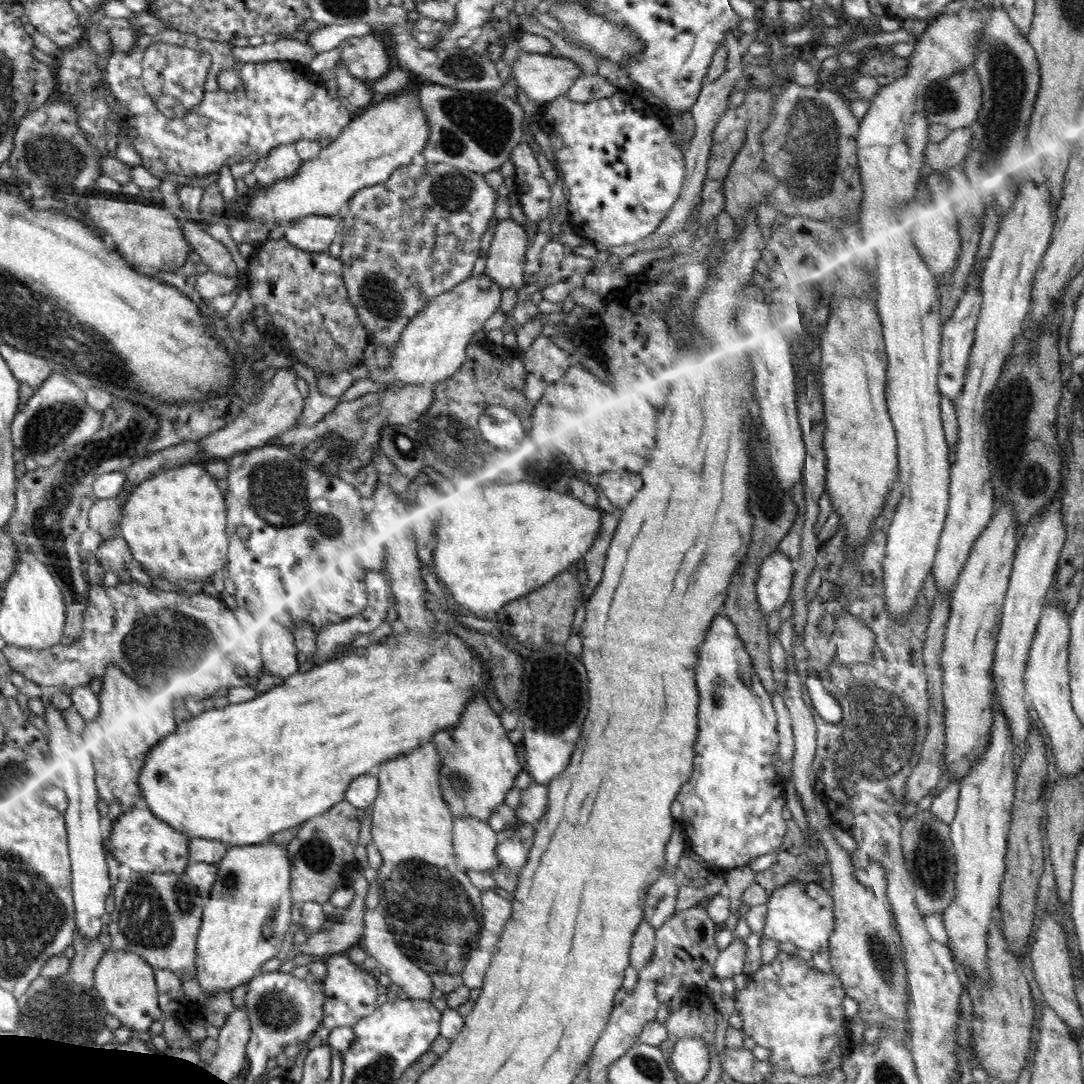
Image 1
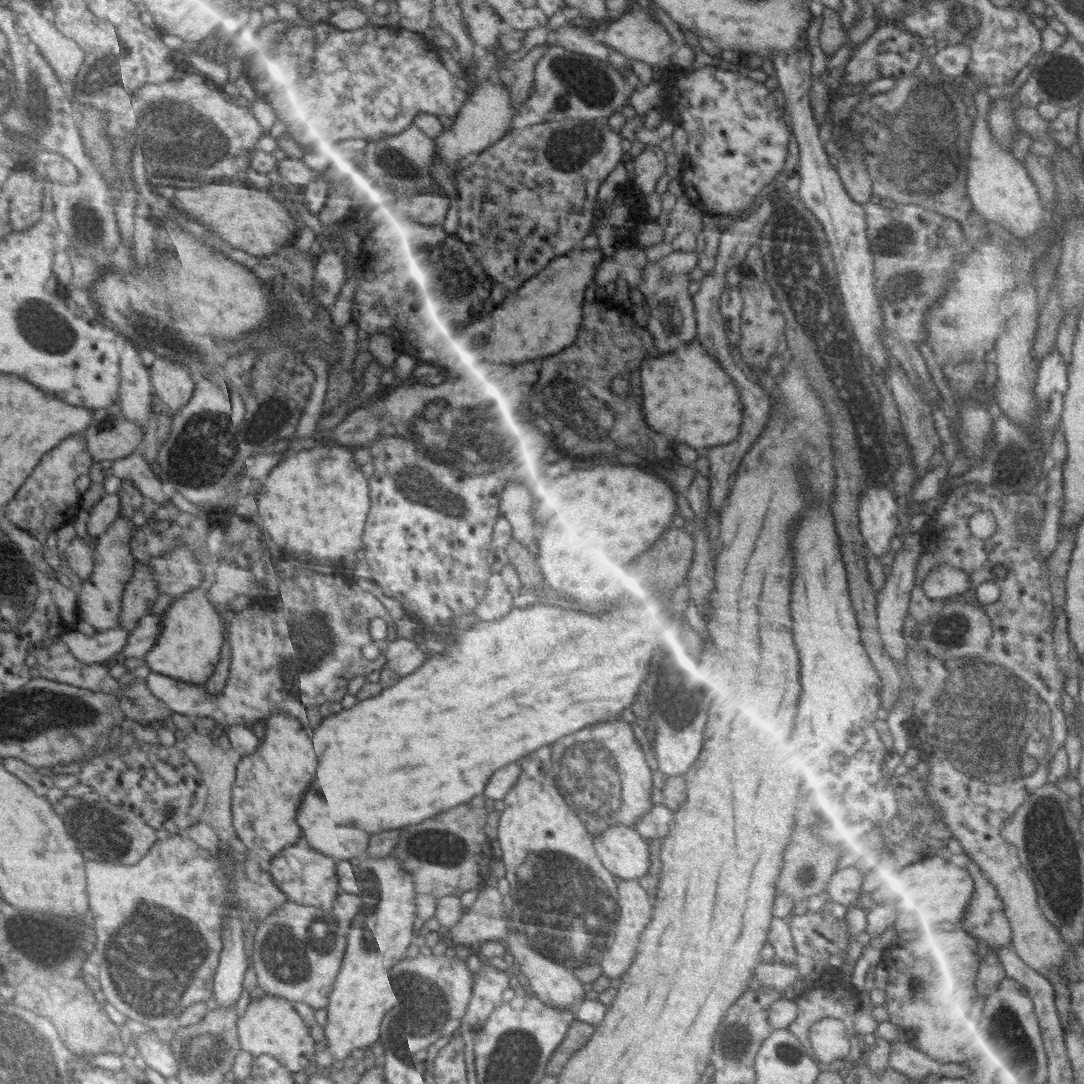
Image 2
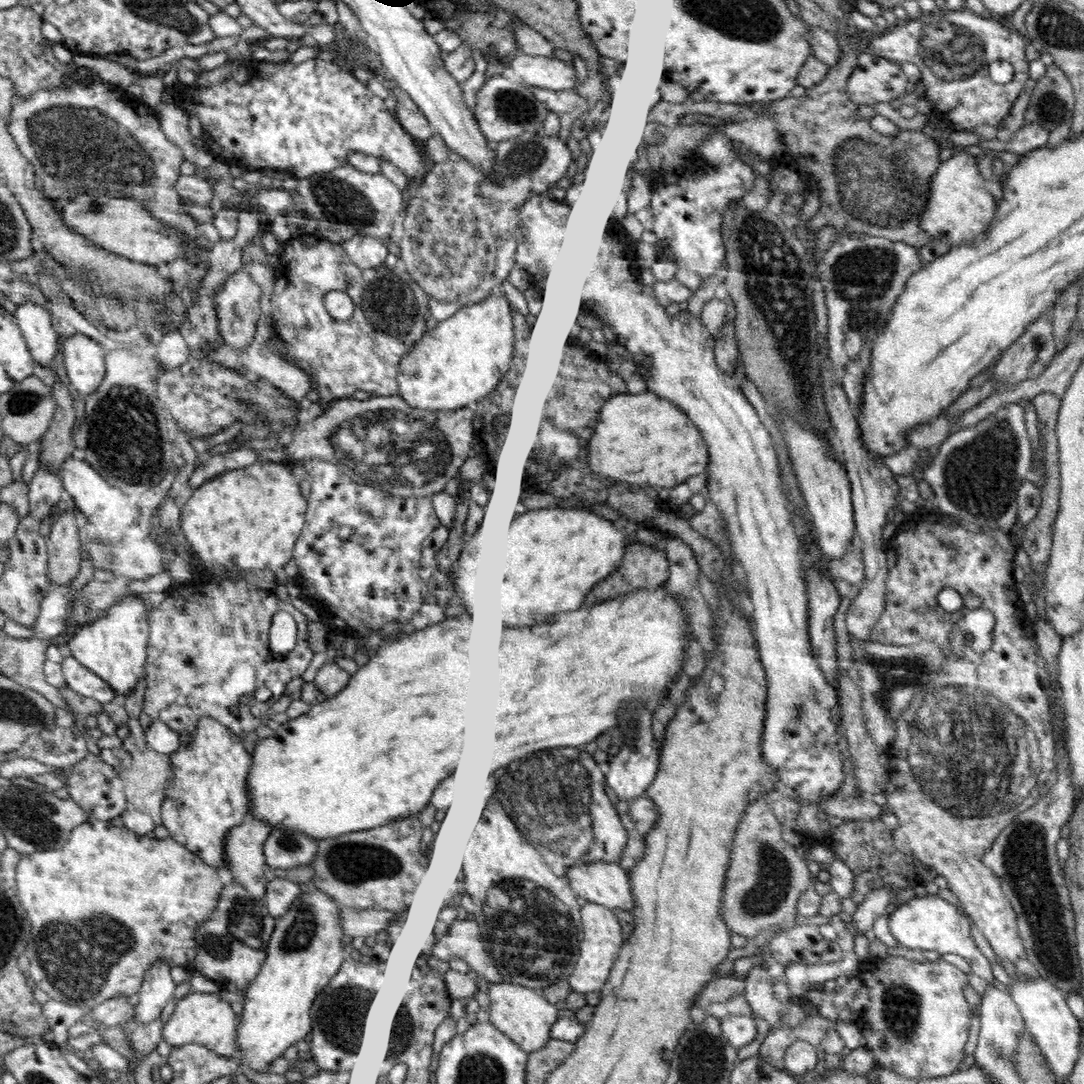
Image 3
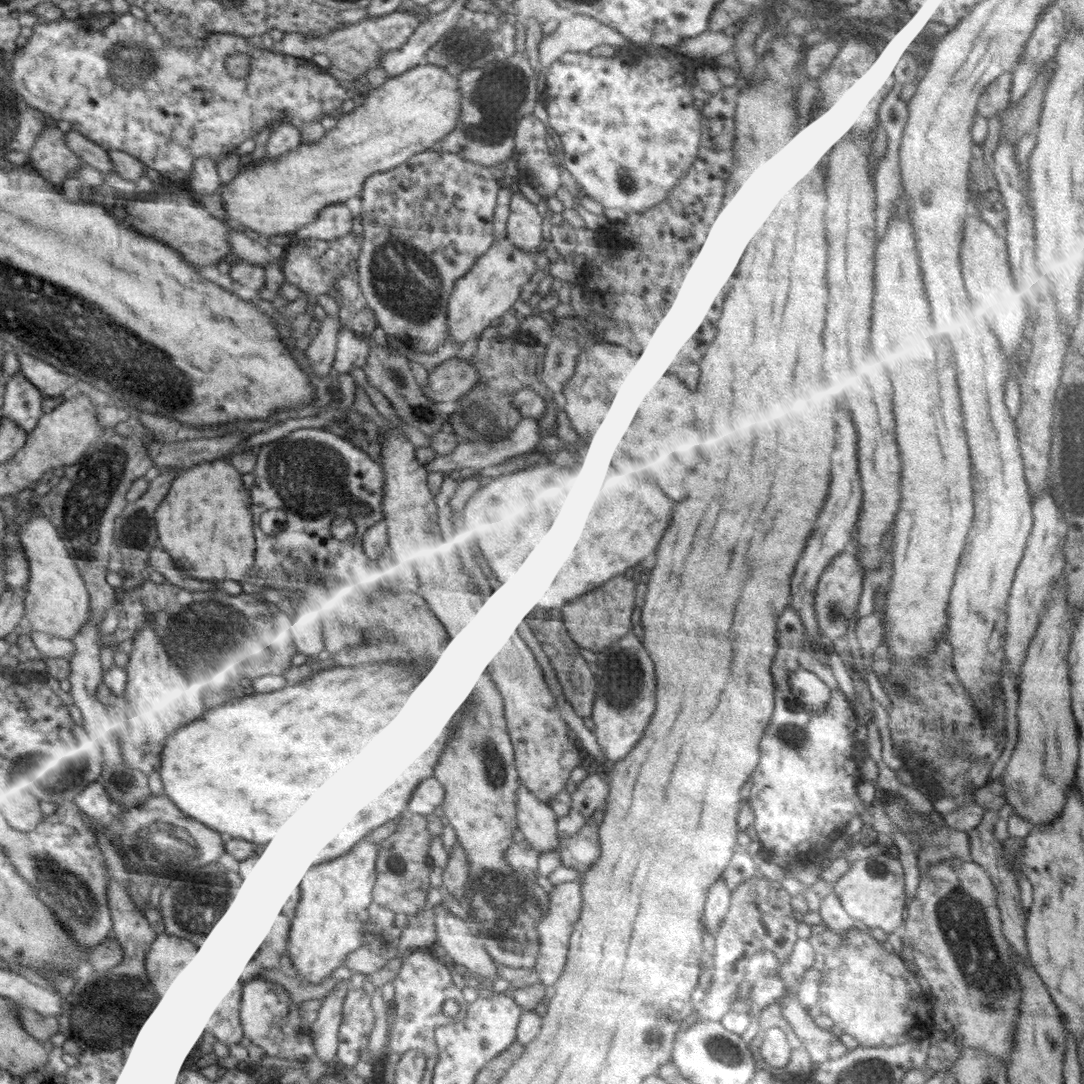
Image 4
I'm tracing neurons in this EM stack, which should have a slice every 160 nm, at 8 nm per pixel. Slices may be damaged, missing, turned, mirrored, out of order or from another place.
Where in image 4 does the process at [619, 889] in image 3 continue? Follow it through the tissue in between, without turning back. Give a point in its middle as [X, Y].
[538, 822]

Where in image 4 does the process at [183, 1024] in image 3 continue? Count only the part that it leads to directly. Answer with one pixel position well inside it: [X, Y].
[175, 966]

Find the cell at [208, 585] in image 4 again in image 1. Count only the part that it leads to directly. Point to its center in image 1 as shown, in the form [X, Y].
[113, 556]

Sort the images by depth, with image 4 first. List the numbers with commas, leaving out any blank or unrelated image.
4, 1, 2, 3

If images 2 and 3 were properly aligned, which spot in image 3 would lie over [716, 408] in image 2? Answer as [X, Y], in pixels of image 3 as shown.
[690, 441]

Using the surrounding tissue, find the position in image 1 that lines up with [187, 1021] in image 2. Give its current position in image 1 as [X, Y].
[44, 987]

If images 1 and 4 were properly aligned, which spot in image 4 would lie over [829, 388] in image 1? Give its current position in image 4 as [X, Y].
[894, 407]

